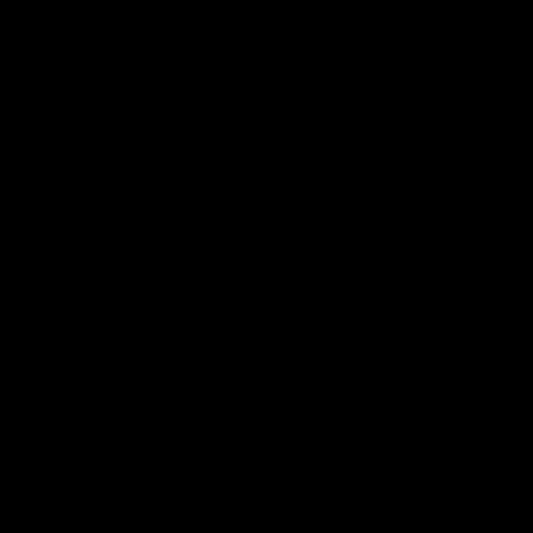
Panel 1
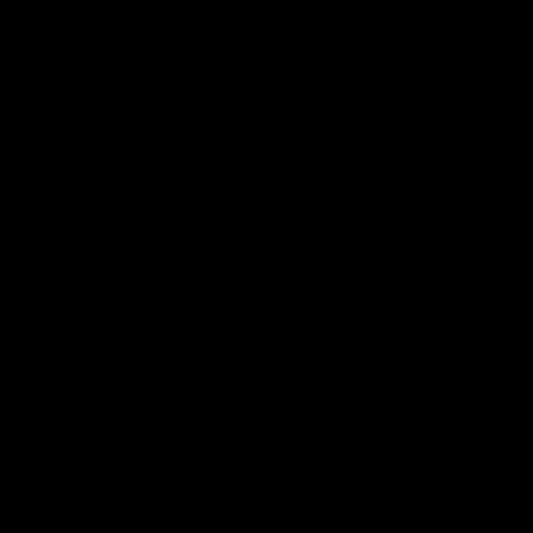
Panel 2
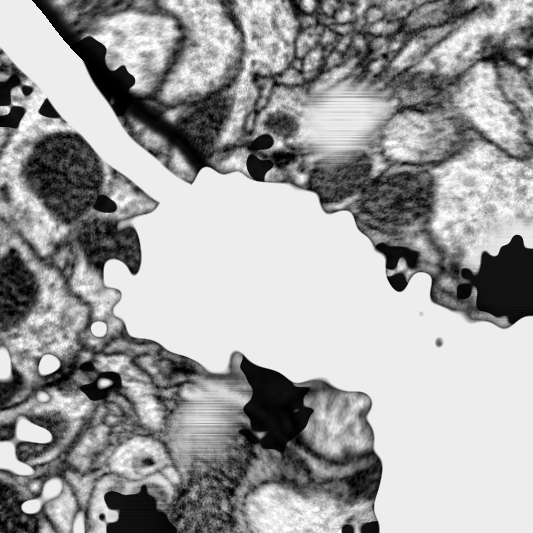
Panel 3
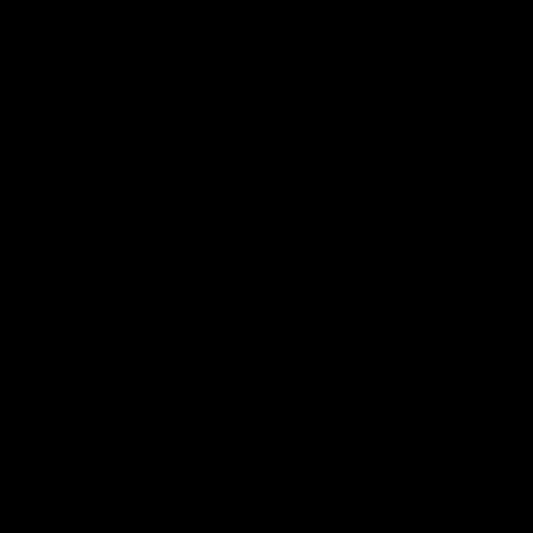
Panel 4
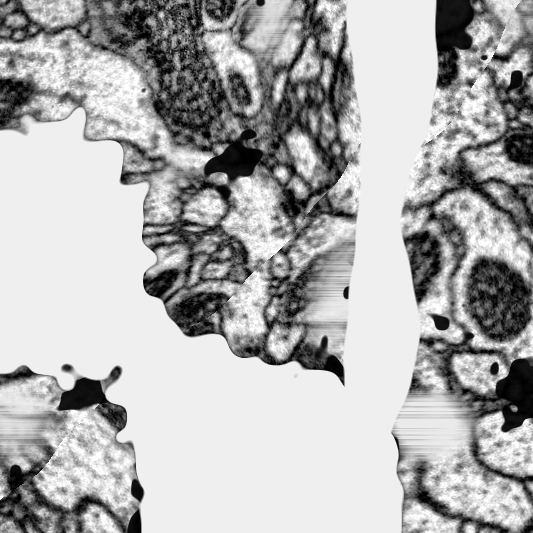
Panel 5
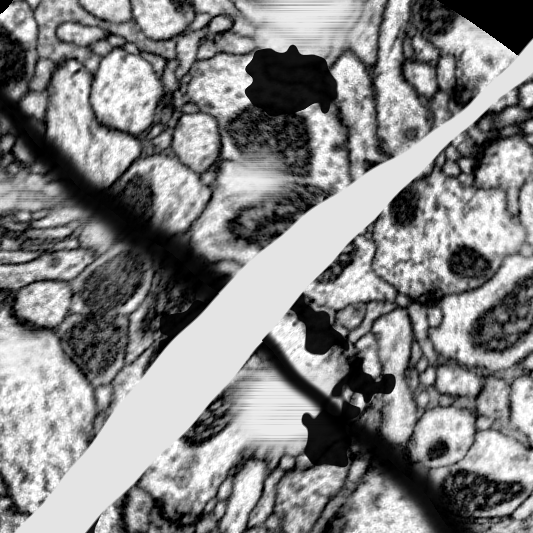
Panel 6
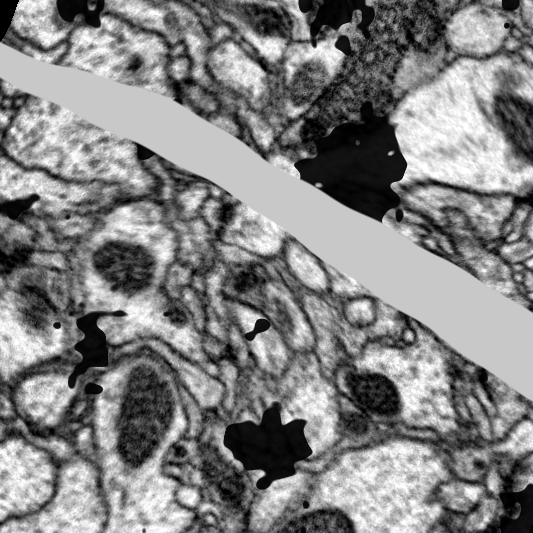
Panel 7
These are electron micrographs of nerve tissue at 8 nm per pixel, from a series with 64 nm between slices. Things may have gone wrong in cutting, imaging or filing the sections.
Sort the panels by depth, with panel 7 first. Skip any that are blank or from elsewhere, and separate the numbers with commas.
7, 5, 6, 3

